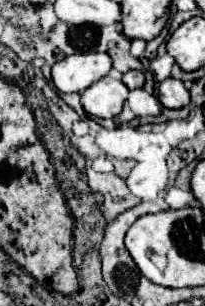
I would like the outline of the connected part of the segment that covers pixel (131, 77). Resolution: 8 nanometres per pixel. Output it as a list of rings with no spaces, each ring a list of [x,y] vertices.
[[[129,70],[129,72],[125,72],[123,74],[123,82],[125,82],[125,86],[127,88],[141,88],[143,84],[145,84],[145,76],[143,76],[143,72],[141,70]]]

